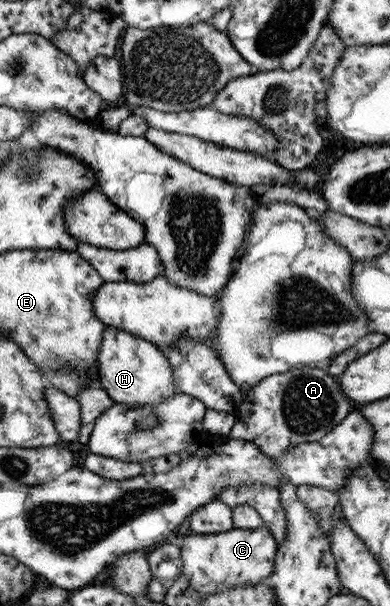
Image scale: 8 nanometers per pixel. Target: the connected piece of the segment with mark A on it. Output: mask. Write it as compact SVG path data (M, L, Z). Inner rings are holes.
M310 366L293 367L264 377L242 393L252 413L246 421L236 422L227 436L254 443L272 459L292 445L320 440L353 410L350 408L351 401L340 391L336 376Z

